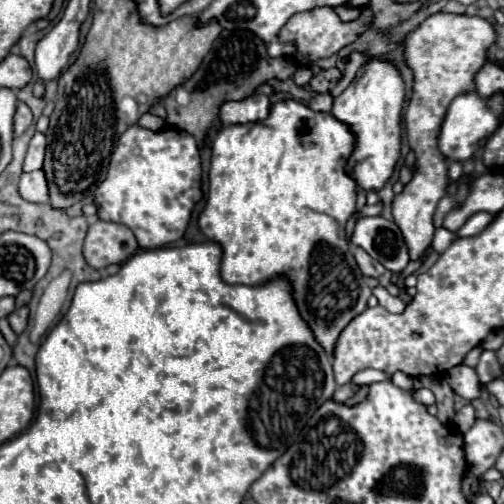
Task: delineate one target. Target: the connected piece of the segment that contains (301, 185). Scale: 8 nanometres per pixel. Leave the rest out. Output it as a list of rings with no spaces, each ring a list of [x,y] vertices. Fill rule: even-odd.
[[[283,101],[283,103],[273,103],[271,105],[271,113],[267,119],[257,121],[257,123],[247,123],[247,125],[225,125],[215,141],[213,141],[213,149],[211,149],[211,169],[209,169],[209,195],[207,195],[207,203],[199,215],[199,227],[205,233],[205,237],[209,241],[215,241],[221,245],[223,249],[223,261],[221,261],[221,277],[225,283],[229,285],[263,285],[275,277],[285,277],[291,283],[291,291],[293,291],[293,299],[295,305],[299,309],[301,319],[309,325],[309,329],[313,331],[317,343],[321,343],[321,347],[333,355],[333,347],[337,345],[337,339],[341,335],[341,331],[357,317],[361,315],[361,311],[367,309],[367,299],[373,295],[367,279],[361,275],[361,269],[357,267],[357,261],[353,259],[351,251],[349,251],[349,241],[345,237],[345,223],[349,221],[349,217],[355,213],[355,181],[351,177],[345,175],[345,163],[347,157],[353,151],[353,135],[347,129],[347,125],[343,125],[341,121],[337,121],[331,113],[317,113],[311,111],[307,105],[297,103],[297,101]]]

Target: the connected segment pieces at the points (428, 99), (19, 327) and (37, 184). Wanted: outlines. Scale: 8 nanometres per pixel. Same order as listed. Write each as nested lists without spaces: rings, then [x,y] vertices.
[[[435,13],[429,15],[417,29],[405,35],[405,63],[413,71],[413,101],[407,105],[407,137],[409,145],[417,155],[417,171],[413,179],[405,185],[401,195],[393,201],[393,219],[403,233],[409,247],[409,259],[417,261],[433,243],[433,215],[439,199],[445,195],[449,177],[447,161],[437,149],[439,125],[445,117],[449,103],[463,93],[475,91],[475,75],[487,61],[487,49],[495,41],[493,25],[481,17]]]
[[[19,307],[19,309],[15,309],[15,311],[7,317],[11,329],[13,329],[17,335],[25,331],[25,327],[27,327],[27,315],[29,315],[29,309],[27,309],[27,307]]]
[[[43,171],[23,173],[19,181],[19,195],[31,203],[49,203],[47,181],[45,181]]]

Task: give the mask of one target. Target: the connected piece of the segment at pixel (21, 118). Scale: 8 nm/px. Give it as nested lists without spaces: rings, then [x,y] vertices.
[[[19,103],[17,113],[15,113],[15,137],[23,135],[27,131],[27,127],[31,125],[31,121],[33,121],[31,109],[25,103]]]

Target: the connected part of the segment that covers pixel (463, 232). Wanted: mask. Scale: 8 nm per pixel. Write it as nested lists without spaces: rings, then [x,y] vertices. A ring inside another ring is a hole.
[[[475,213],[461,229],[459,229],[459,237],[471,237],[471,235],[479,235],[491,221],[495,219],[493,213]]]

